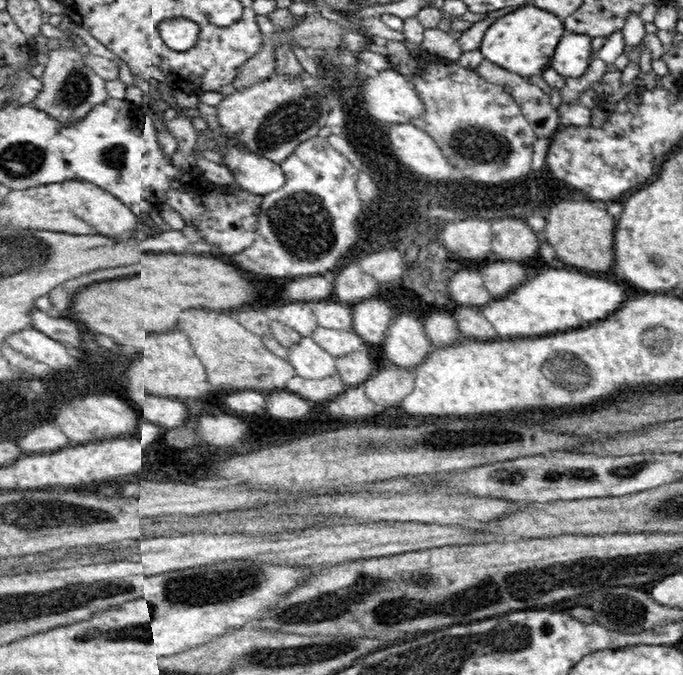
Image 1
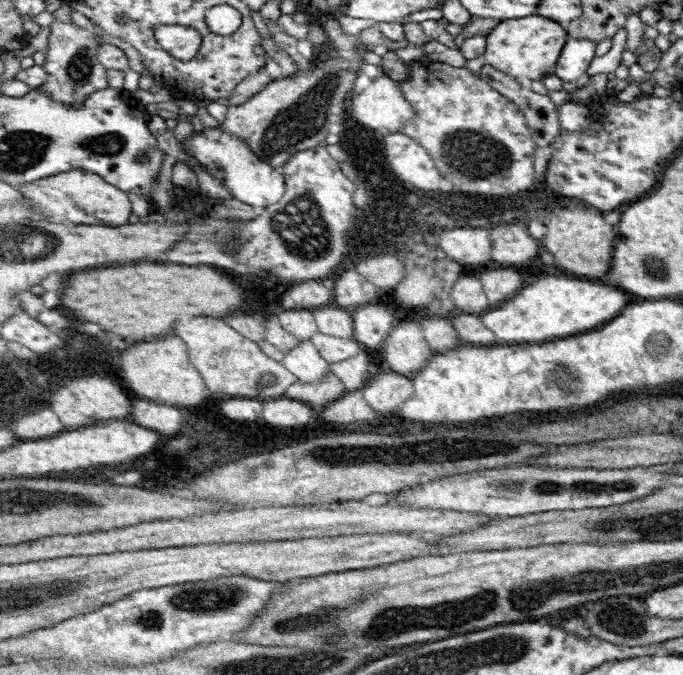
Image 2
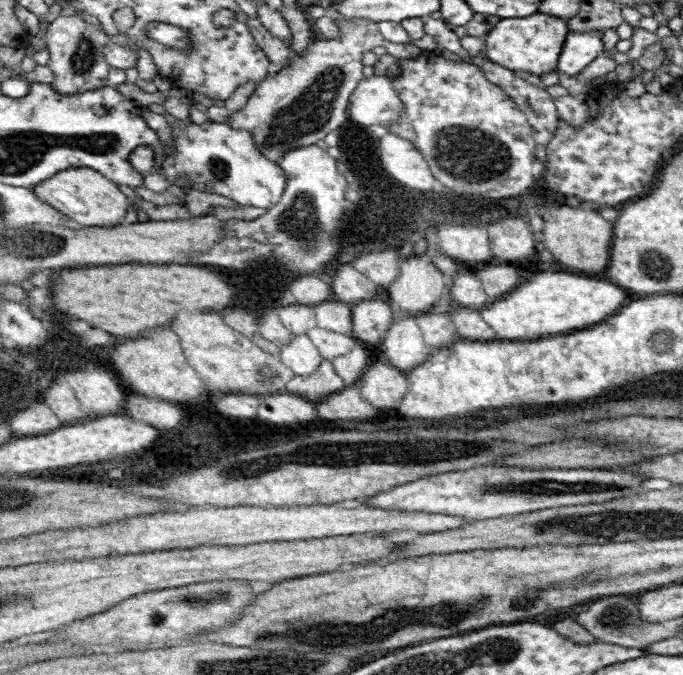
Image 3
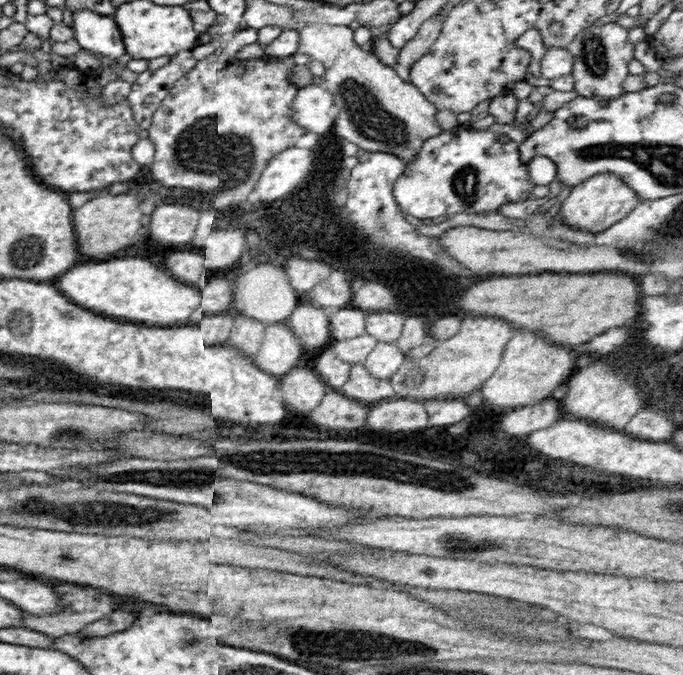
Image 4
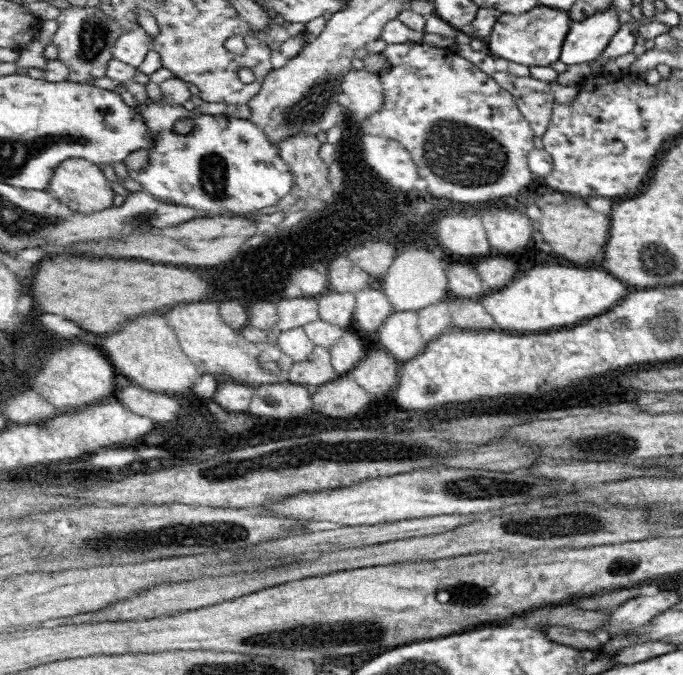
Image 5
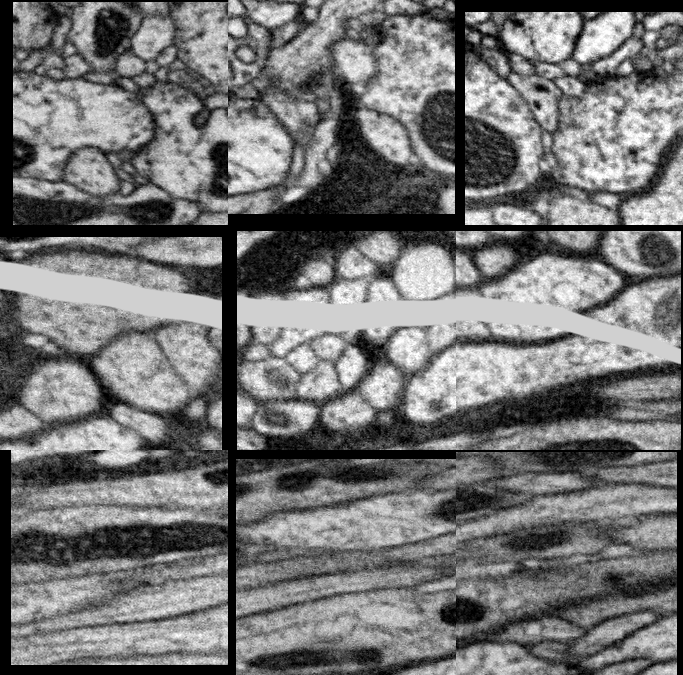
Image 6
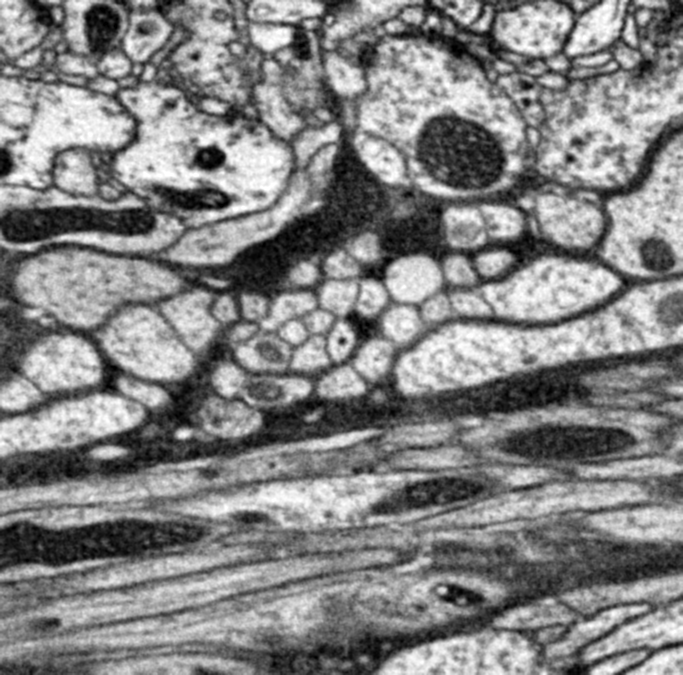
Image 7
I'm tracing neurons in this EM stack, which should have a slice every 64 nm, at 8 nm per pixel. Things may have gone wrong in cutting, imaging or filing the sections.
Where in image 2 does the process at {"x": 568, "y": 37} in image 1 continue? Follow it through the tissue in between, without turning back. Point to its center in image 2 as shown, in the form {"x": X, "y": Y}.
{"x": 574, "y": 63}

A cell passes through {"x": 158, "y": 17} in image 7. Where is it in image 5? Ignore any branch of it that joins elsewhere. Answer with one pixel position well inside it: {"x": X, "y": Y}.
{"x": 132, "y": 48}

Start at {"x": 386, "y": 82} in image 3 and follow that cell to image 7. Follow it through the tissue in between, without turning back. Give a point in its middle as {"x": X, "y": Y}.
{"x": 347, "y": 77}

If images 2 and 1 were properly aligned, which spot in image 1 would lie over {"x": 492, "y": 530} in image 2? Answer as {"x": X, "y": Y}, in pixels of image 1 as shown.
{"x": 491, "y": 520}

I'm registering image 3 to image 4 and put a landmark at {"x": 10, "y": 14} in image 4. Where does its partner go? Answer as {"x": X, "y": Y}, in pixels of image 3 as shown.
{"x": 673, "y": 25}

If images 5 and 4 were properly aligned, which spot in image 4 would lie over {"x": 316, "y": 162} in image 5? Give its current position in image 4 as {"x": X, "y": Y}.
{"x": 365, "y": 173}

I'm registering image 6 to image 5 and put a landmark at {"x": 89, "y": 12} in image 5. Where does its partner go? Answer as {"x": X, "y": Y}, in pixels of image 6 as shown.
{"x": 102, "y": 10}

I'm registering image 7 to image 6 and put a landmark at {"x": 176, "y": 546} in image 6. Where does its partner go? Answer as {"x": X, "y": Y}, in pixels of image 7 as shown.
{"x": 168, "y": 543}

